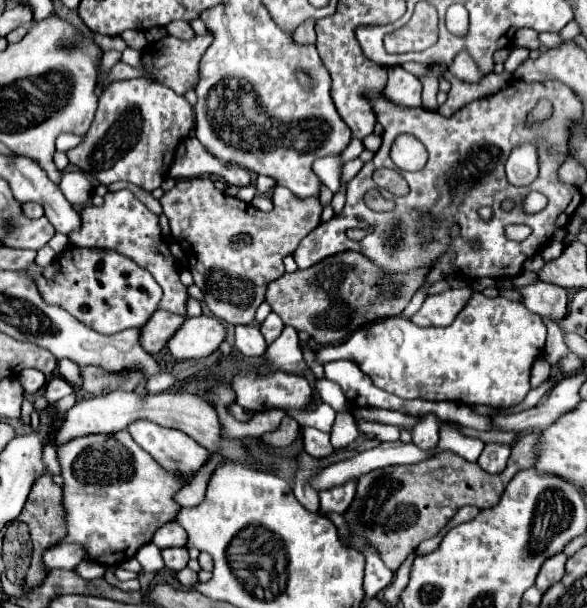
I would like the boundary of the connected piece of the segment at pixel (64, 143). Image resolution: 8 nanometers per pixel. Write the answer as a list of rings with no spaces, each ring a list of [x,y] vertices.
[[[61,133],[57,137],[57,151],[69,151],[73,147],[77,147],[81,143],[81,135],[73,135],[73,133]]]

